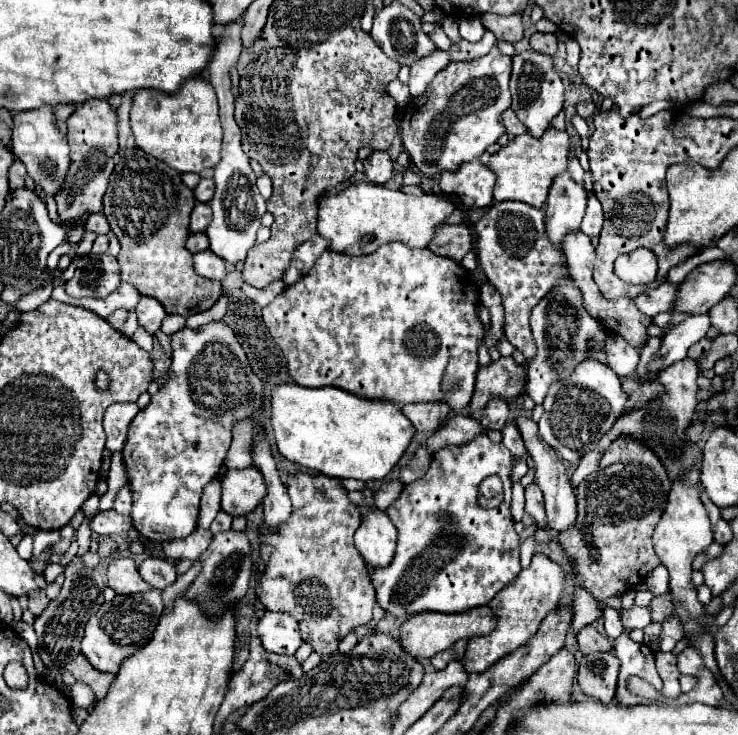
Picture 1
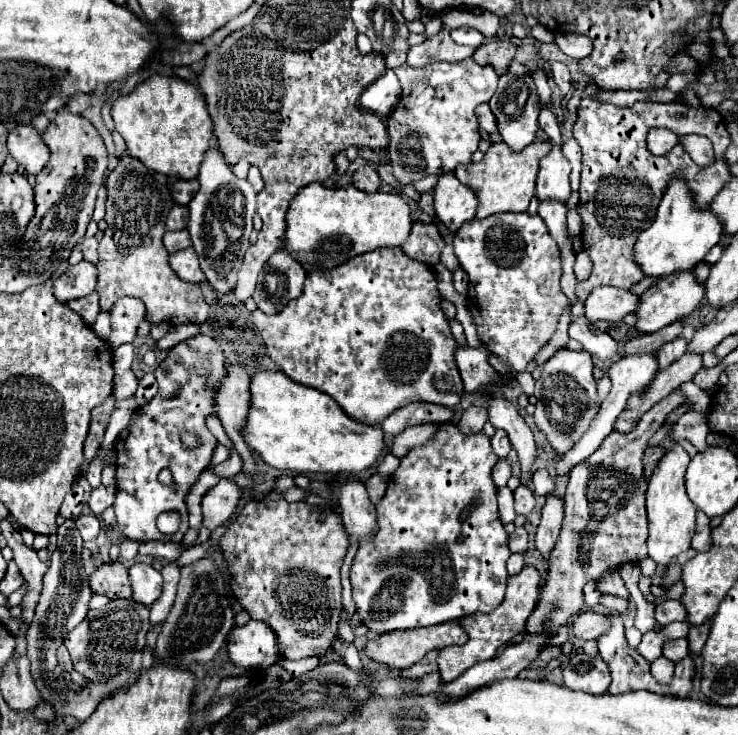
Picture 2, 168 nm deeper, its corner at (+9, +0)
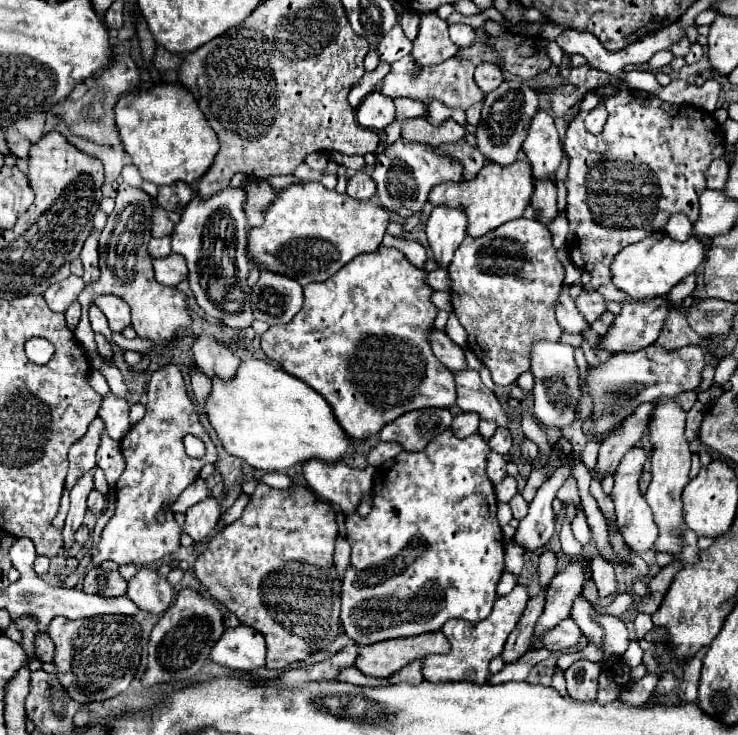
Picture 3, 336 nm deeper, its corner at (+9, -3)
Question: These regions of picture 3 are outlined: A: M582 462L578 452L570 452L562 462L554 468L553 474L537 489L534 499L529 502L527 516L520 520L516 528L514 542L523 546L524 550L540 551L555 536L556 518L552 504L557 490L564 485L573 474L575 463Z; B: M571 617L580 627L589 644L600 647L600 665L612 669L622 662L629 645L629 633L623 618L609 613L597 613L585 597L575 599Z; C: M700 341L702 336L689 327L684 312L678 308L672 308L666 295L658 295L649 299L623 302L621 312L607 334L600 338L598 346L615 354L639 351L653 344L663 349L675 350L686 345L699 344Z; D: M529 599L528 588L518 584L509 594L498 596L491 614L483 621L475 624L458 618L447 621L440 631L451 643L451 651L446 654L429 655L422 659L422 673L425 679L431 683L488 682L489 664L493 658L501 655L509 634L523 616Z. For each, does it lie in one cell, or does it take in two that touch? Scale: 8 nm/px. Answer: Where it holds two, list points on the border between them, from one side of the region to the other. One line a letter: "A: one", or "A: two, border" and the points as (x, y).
A: one
B: one
C: two, border (672, 308), (662, 324), (660, 333), (654, 341), (655, 343)
D: one

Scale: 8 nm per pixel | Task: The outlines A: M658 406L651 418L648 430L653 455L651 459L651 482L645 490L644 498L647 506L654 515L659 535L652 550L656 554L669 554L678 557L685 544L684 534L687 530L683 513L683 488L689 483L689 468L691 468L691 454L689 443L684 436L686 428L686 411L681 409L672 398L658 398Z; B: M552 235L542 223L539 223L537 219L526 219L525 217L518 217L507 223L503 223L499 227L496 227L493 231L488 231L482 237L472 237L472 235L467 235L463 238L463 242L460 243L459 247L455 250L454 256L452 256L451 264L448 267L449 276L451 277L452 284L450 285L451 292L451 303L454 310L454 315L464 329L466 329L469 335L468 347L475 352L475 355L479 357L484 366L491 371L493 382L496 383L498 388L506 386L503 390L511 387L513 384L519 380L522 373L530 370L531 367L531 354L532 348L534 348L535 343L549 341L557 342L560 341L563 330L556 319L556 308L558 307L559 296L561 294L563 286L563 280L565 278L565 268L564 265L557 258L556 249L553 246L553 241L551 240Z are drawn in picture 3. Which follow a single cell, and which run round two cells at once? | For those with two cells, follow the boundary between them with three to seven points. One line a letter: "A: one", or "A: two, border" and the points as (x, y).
A: one
B: one

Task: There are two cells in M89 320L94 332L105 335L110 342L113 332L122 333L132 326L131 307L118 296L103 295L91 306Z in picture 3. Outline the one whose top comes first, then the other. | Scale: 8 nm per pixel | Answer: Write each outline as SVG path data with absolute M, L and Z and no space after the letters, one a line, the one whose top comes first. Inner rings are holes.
M103 295L96 299L96 306L107 317L109 329L122 333L126 327L132 326L131 307L123 299L115 295Z
M96 303L93 304L89 310L89 323L91 323L91 327L94 332L101 333L107 337L107 340L110 342L113 331L109 329L107 317L105 314L96 306Z

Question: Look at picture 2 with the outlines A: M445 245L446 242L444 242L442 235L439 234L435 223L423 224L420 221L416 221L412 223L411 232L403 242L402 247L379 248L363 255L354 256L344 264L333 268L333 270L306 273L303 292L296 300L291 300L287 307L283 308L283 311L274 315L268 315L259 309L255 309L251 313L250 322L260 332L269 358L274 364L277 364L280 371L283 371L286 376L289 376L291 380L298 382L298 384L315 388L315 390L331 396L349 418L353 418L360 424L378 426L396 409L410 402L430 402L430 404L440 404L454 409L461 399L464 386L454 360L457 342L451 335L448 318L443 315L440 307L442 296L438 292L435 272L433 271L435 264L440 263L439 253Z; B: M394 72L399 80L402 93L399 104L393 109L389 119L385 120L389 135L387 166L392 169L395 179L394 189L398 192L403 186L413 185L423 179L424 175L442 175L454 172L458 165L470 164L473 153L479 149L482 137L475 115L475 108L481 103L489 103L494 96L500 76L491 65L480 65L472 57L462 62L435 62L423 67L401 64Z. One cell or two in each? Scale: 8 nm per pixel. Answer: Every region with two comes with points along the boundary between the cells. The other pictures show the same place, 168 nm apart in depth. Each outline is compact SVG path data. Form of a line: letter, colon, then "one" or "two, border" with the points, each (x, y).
A: two, border (402, 247), (401, 249), (406, 255), (427, 263), (432, 267)
B: one

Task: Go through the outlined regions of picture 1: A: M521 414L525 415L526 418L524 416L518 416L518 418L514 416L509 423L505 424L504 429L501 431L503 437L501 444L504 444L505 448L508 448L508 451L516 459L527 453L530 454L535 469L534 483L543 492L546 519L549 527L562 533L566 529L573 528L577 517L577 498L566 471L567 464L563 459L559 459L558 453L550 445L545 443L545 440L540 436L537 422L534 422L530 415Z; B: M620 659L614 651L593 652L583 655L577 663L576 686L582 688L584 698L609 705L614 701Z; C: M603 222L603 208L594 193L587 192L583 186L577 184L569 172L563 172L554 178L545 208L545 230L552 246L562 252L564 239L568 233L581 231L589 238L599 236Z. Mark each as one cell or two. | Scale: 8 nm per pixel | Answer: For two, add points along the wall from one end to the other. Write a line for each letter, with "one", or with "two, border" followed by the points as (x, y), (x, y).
A: two, border (513, 420), (520, 432), (527, 452)
B: one
C: two, border (587, 192), (584, 211), (580, 230)

